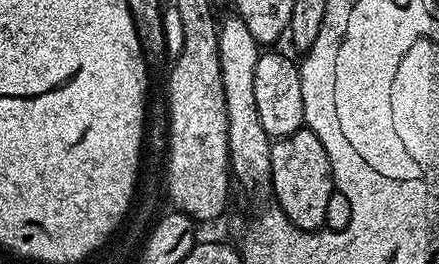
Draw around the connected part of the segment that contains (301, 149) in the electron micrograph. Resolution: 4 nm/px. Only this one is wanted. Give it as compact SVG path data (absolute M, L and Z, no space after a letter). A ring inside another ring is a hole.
M306 125L299 130L276 138L271 145L271 181L269 191L275 194L279 207L283 210L282 218L302 231L317 231L325 224L325 208L329 205L329 197L337 190L335 178L331 172L331 155L325 153L325 145L321 145L321 137L310 131Z

